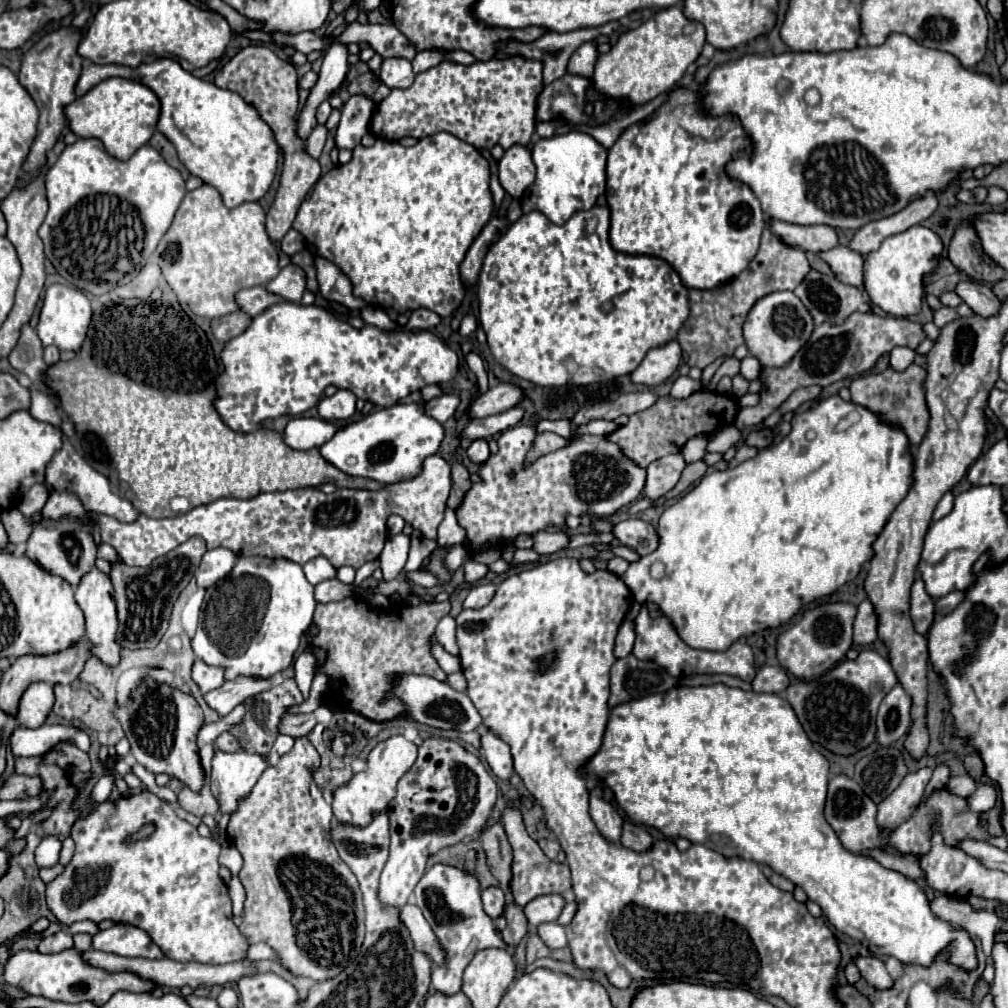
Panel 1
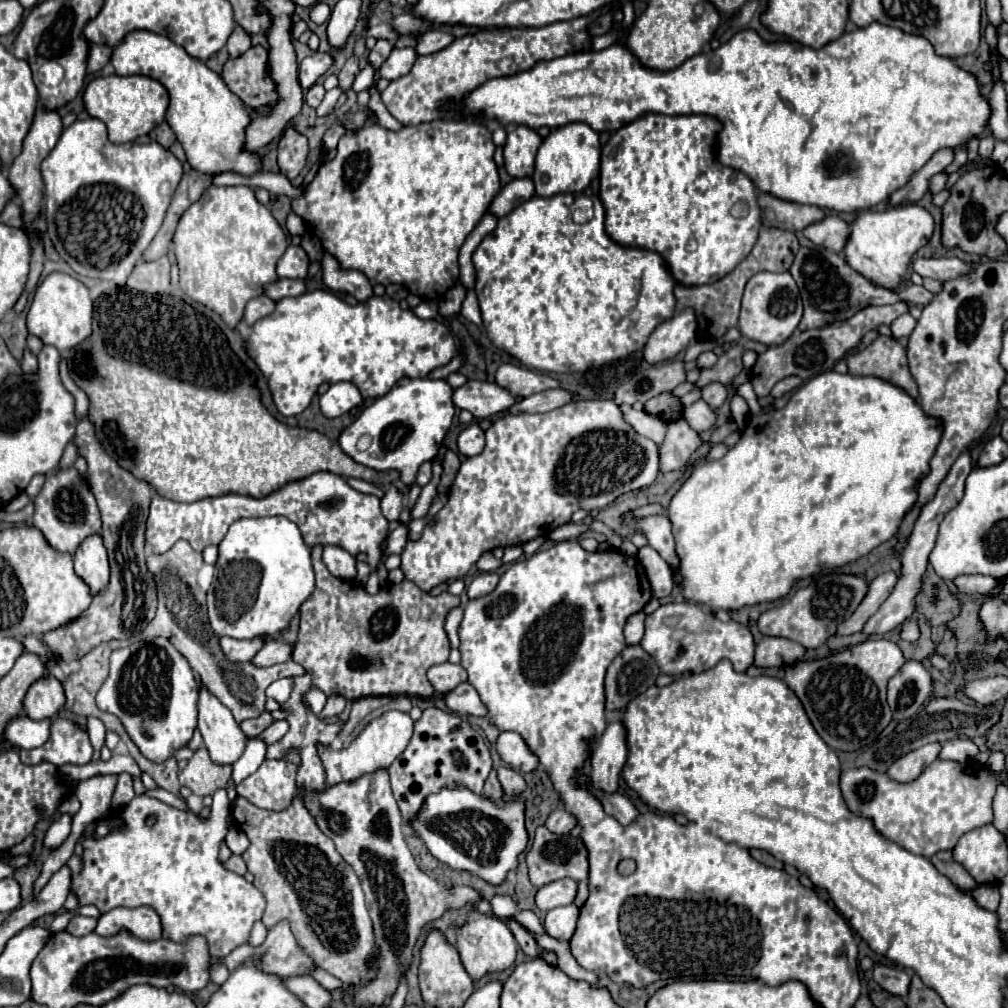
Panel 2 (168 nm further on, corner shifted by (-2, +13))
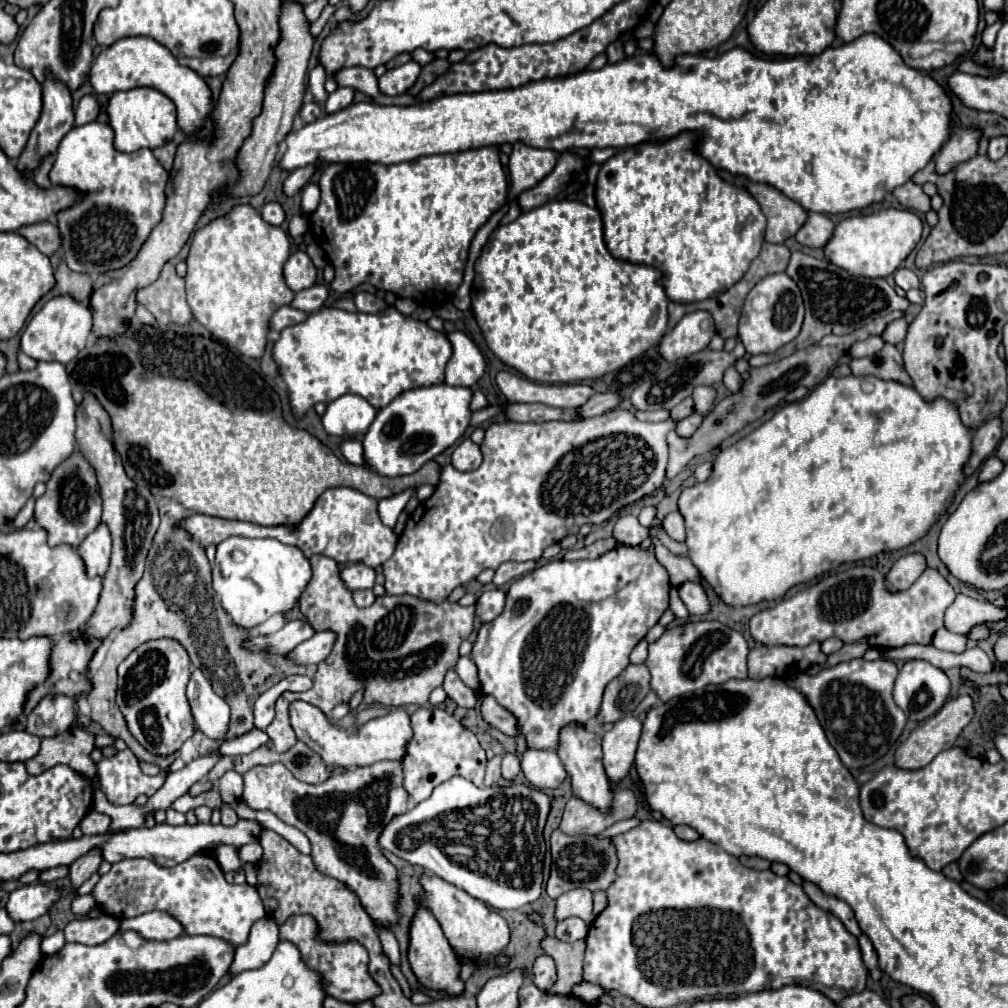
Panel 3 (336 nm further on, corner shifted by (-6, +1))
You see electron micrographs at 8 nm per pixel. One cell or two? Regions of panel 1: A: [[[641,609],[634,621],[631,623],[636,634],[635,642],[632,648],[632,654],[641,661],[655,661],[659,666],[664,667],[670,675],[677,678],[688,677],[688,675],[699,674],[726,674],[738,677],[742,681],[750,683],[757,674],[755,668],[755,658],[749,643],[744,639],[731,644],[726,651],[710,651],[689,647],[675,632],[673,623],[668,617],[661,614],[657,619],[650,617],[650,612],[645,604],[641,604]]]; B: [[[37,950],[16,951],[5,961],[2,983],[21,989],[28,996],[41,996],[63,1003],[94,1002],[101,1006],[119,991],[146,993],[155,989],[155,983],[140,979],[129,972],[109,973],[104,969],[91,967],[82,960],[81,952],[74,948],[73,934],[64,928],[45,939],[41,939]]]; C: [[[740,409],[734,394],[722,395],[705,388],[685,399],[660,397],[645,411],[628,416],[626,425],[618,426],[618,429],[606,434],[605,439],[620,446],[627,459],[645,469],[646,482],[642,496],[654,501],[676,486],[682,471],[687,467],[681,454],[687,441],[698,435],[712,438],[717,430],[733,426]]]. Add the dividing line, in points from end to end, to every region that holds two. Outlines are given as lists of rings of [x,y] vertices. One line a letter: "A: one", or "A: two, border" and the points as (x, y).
A: one
B: two, border (75, 948), (65, 948), (52, 953), (37, 950)
C: two, border (680, 452), (665, 454), (657, 458), (645, 470)

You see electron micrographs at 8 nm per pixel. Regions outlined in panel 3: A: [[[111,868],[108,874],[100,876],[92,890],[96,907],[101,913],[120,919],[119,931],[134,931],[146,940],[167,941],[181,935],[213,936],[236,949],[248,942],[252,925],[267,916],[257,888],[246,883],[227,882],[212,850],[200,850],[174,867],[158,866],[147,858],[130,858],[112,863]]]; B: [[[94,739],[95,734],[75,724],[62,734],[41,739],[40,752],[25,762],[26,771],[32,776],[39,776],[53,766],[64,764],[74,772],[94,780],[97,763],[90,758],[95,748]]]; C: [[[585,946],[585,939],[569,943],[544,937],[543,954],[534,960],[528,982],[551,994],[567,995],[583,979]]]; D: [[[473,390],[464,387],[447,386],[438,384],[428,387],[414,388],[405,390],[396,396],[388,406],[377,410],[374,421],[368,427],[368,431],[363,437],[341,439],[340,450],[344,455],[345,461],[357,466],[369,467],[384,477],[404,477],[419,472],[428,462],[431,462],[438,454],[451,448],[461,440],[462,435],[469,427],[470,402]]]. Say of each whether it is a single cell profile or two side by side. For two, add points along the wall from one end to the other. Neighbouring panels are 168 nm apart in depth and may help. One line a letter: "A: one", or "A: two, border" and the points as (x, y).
A: two, border (120, 919), (145, 913), (153, 909), (164, 911), (169, 913), (181, 925), (183, 934)
B: one
C: two, border (543, 953), (547, 953), (552, 958), (556, 968), (555, 981), (547, 991)
D: two, border (360, 438), (362, 456), (367, 466)

